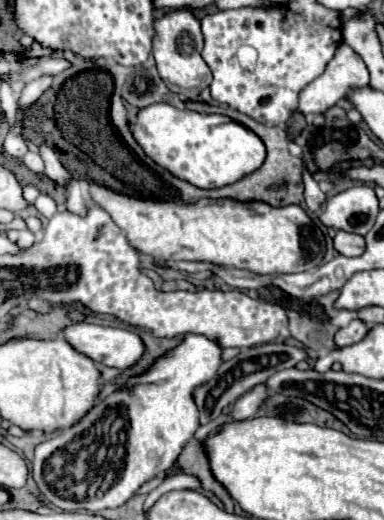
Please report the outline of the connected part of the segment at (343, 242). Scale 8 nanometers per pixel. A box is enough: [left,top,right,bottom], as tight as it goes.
[334,231,366,257]

